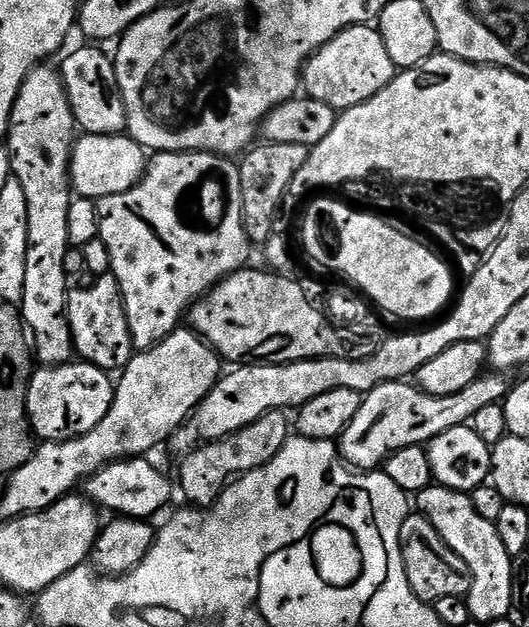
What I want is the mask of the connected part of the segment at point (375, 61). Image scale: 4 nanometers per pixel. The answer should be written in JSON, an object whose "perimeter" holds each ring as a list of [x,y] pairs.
{"perimeter":[[[372,25],[352,26],[336,34],[323,48],[319,48],[305,63],[303,90],[306,95],[335,111],[350,110],[353,106],[371,100],[395,76],[387,44],[383,44],[381,31]]]}

